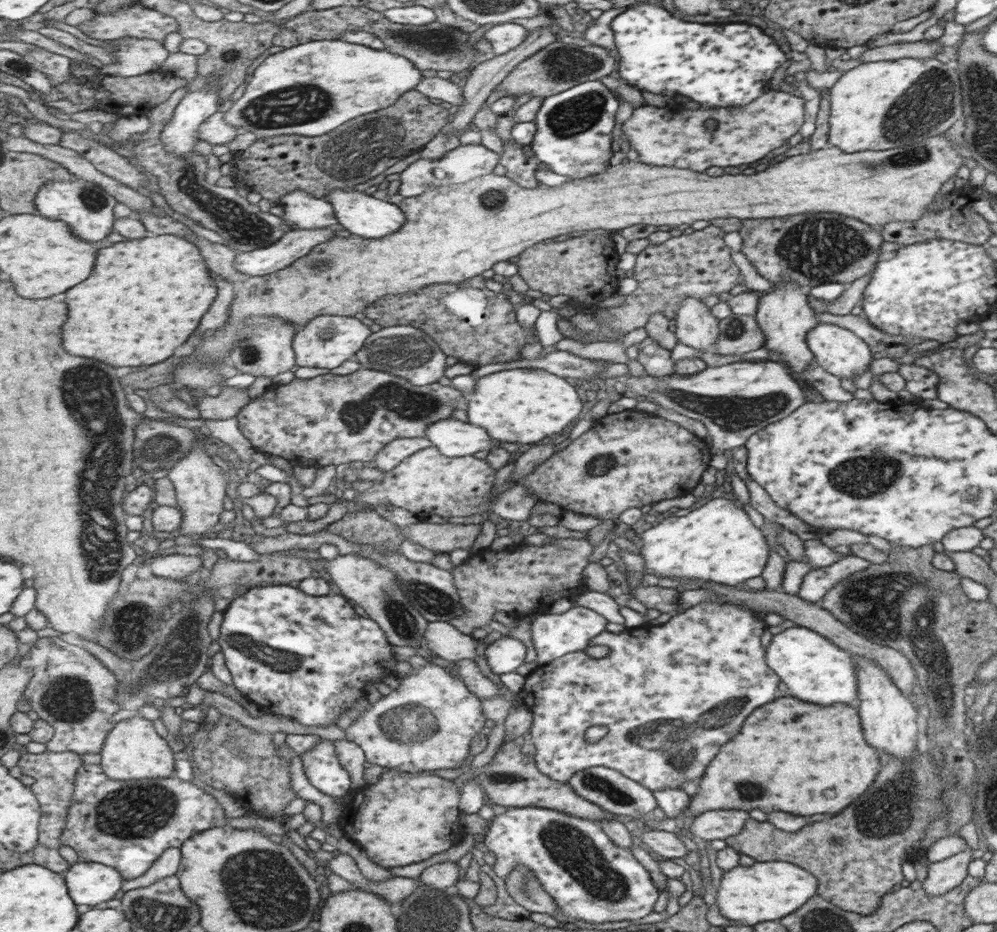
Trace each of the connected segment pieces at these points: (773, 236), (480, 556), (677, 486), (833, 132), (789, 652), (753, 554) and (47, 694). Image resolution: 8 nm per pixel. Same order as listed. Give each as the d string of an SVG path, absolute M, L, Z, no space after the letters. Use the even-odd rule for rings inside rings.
M829 212L795 214L793 218L743 219L738 234L741 238L740 252L759 276L774 285L791 282L809 288L827 282L850 283L871 273L883 242L879 232L869 228L868 224L845 216L839 220L839 214ZM817 226L827 226L827 234Z
M551 538L551 542L549 544L543 544L543 546L533 546L526 542L525 547L517 548L513 552L507 552L505 550L499 552L479 550L471 554L463 564L453 567L450 572L464 614L455 618L449 624L453 628L457 628L459 632L469 635L472 630L486 626L491 621L493 614L497 611L504 612L513 620L523 619L525 615L546 613L549 604L551 604L549 600L557 600L558 598L569 599L571 594L577 596L577 592L573 592L573 590L579 590L581 573L583 573L583 567L589 563L588 556L592 550L591 542L587 542L585 539Z
M635 409L623 410L617 414L609 414L598 418L584 434L573 439L566 447L556 450L536 470L527 477L516 482L537 501L555 503L561 508L591 515L601 519L617 519L617 514L624 510L651 504L666 498L689 494L691 488L699 483L701 472L707 468L709 450L685 428Z
M903 57L895 60L867 61L861 63L841 76L831 85L829 91L828 146L835 146L845 154L864 150L887 151L895 142L883 136L881 124L895 100L927 70L939 68L935 58Z
M787 627L771 636L767 651L768 667L780 675L781 682L791 690L791 696L813 704L845 703L853 707L860 700L855 692L855 664L852 654L808 627Z
M724 497L711 499L685 516L665 517L658 524L652 524L641 532L638 542L639 555L644 562L644 568L657 578L697 578L697 580L709 580L731 586L760 576L769 554L769 545L763 538L761 529L755 528L747 518L747 514Z
M45 637L31 649L21 665L31 667L33 678L26 694L30 701L31 708L42 720L46 721L54 728L54 736L47 742L48 750L51 752L71 751L77 754L100 753L108 740L109 733L112 732L113 717L121 710L120 703L117 702L117 691L120 688L122 678L109 670L93 654L81 646L74 646L73 642L65 642L65 638Z

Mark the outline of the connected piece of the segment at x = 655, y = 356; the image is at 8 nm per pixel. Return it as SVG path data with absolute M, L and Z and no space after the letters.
M649 337L635 347L638 350L635 360L643 367L647 375L657 378L671 373L674 362L670 358L669 351L660 348Z

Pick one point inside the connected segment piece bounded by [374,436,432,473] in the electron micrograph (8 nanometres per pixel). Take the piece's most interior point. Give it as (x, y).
(388, 458)

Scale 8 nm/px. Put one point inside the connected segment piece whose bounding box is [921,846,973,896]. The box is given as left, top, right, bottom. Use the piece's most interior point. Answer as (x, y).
(942, 876)

